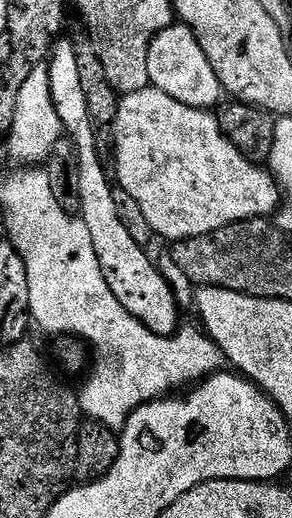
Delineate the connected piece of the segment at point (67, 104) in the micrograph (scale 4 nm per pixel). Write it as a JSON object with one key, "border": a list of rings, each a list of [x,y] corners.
{"border":[[[56,41],[50,55],[47,71],[49,88],[57,116],[61,116],[63,133],[75,145],[77,156],[77,192],[79,193],[78,217],[82,218],[85,228],[89,228],[89,237],[93,239],[93,252],[97,252],[97,264],[101,264],[101,276],[109,284],[109,292],[117,296],[124,315],[136,318],[145,328],[155,334],[172,334],[181,324],[179,302],[167,283],[167,278],[151,263],[144,247],[129,236],[121,216],[117,216],[117,200],[109,170],[103,167],[99,159],[99,138],[97,127],[91,123],[89,103],[85,101],[77,72],[76,43]]]}

